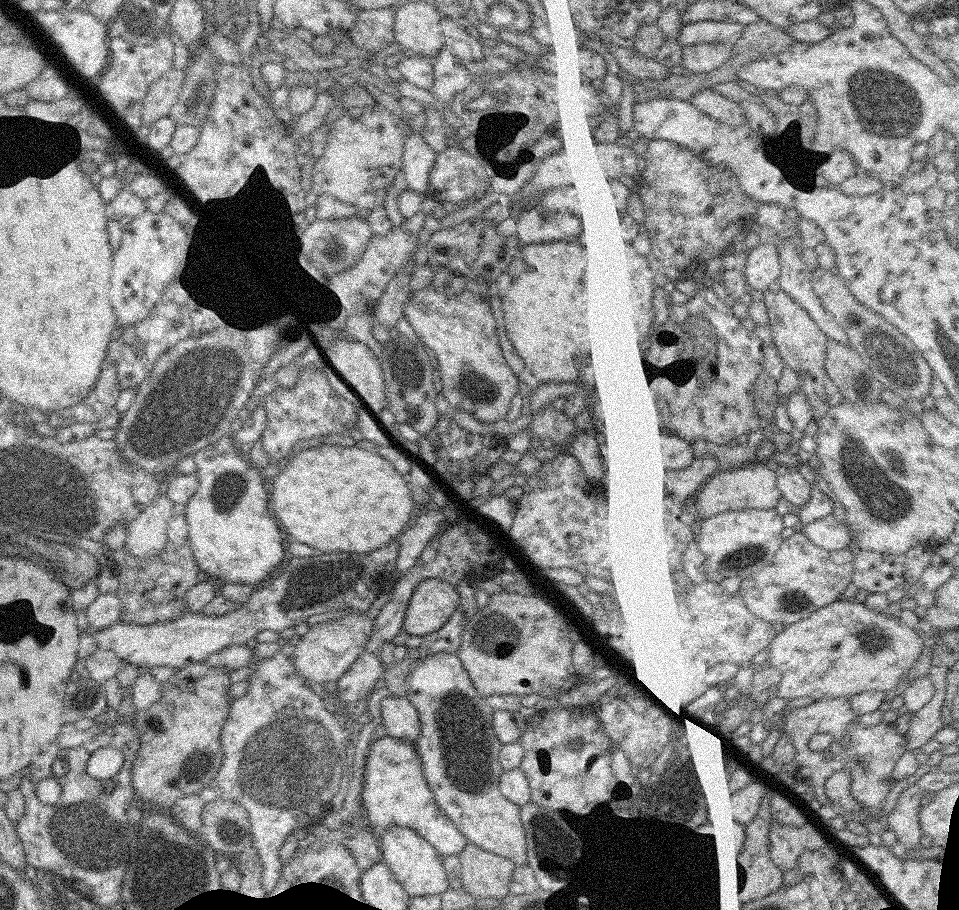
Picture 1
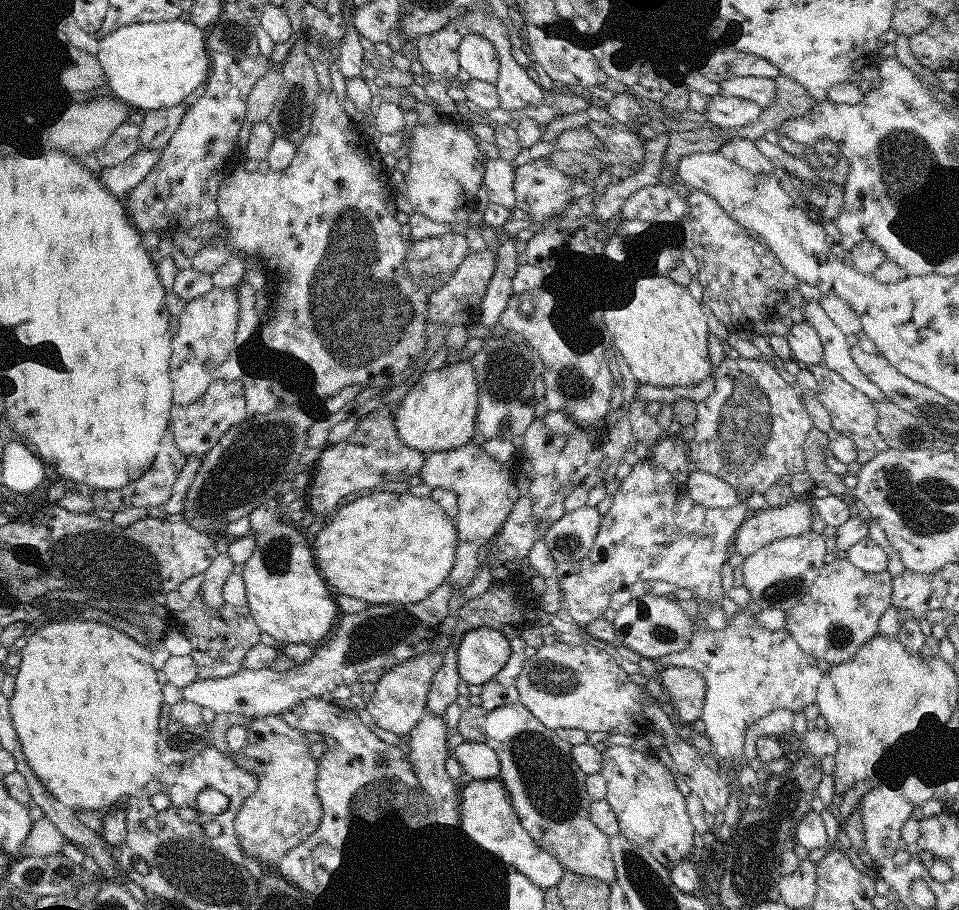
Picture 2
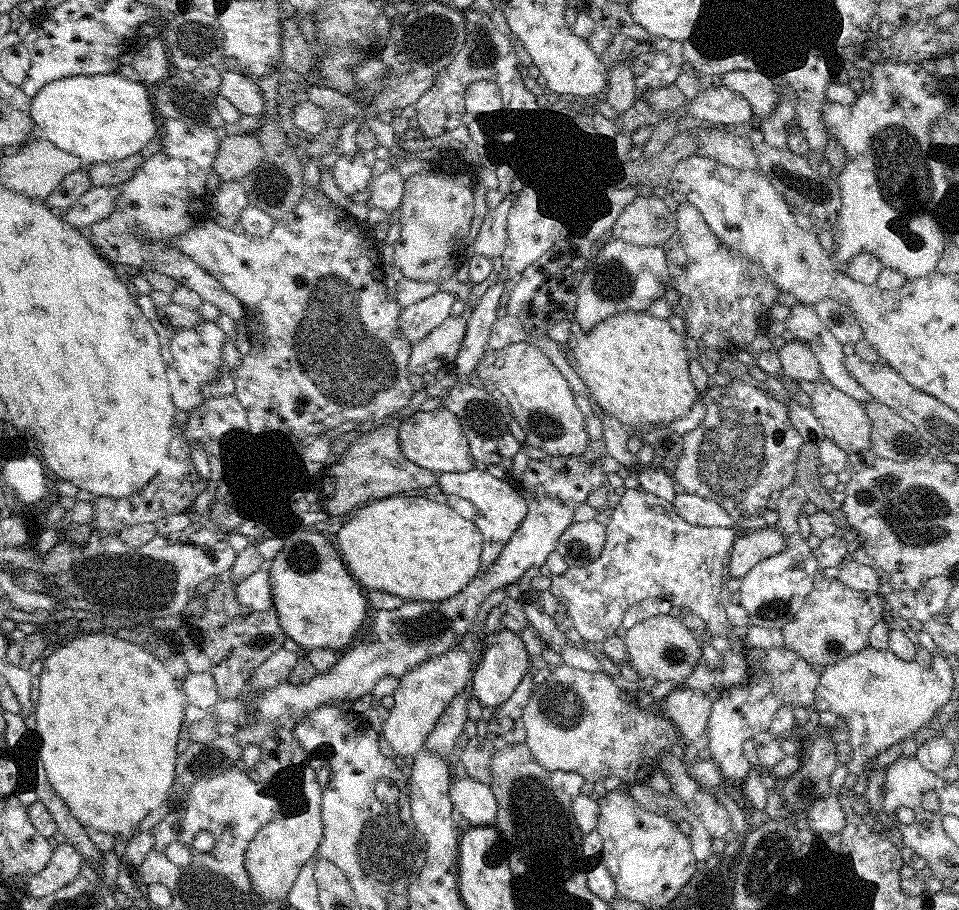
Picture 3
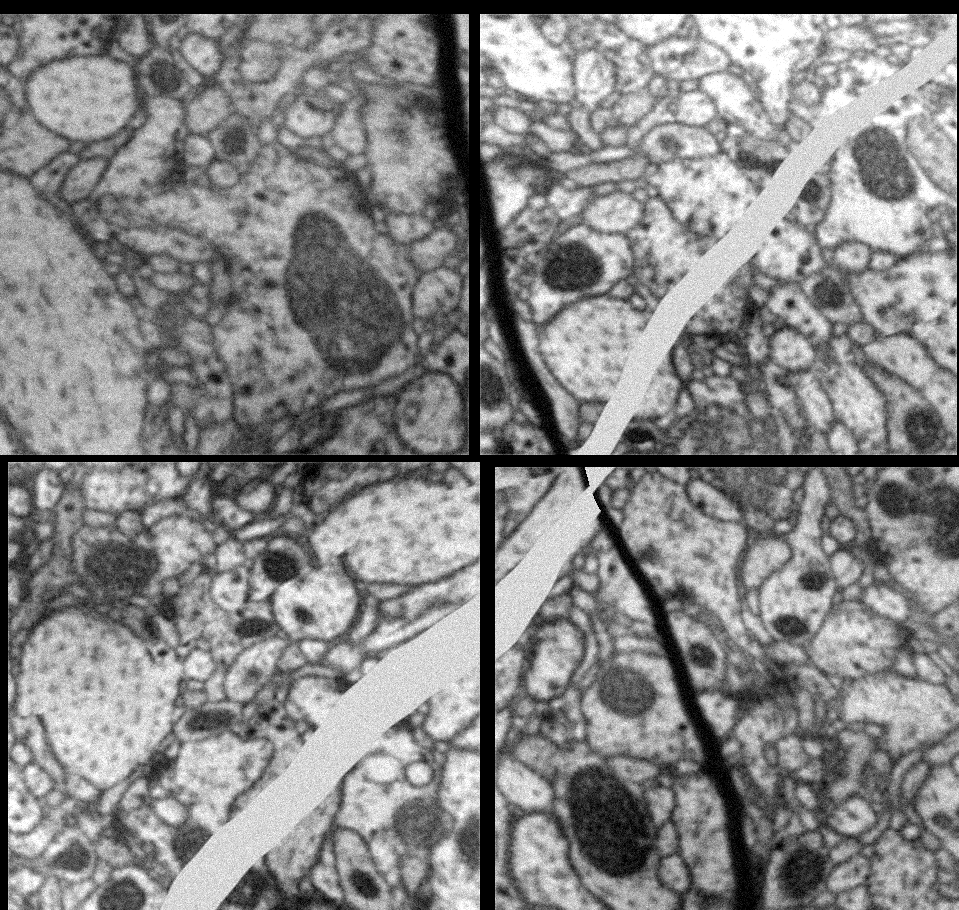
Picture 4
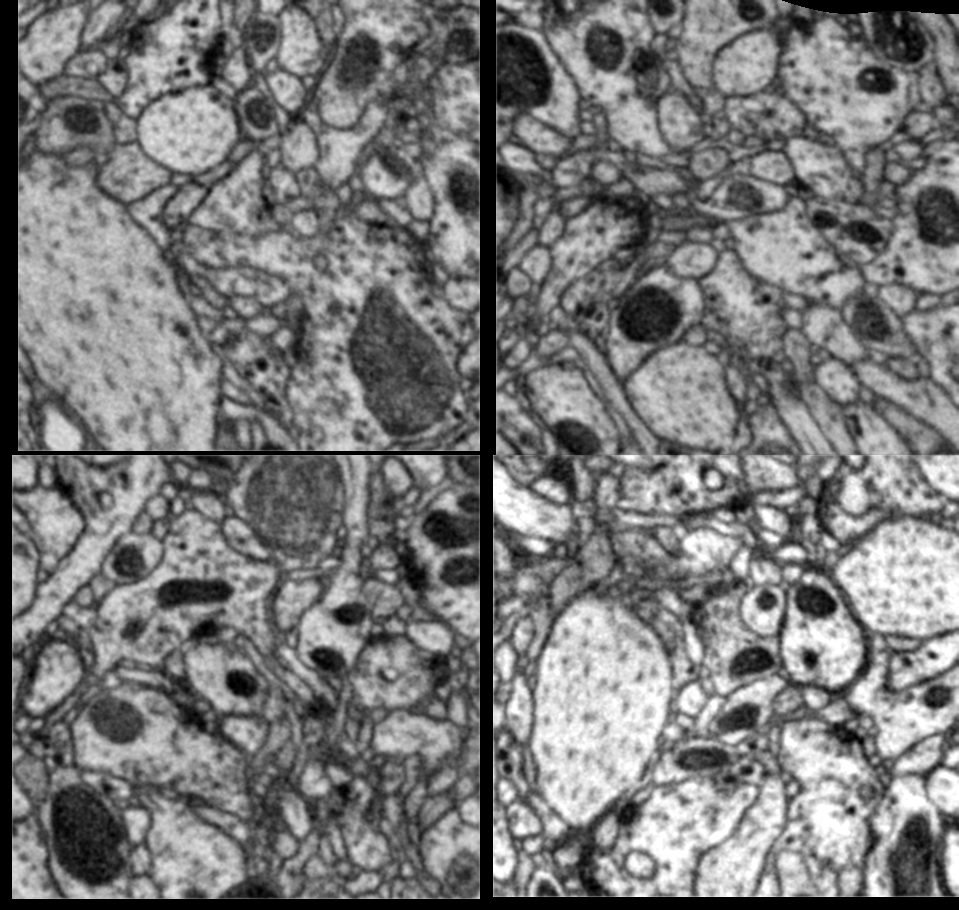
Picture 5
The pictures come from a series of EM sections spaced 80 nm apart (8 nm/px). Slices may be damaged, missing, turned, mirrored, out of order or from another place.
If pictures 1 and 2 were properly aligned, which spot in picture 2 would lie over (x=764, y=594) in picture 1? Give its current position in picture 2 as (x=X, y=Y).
(x=808, y=626)

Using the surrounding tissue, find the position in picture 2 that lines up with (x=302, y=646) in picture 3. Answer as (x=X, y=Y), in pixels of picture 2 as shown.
(x=278, y=644)

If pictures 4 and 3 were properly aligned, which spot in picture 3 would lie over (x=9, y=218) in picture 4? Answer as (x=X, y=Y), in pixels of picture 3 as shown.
(x=32, y=238)

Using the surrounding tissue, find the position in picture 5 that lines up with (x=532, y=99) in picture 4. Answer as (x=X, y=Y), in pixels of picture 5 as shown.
(x=626, y=150)

